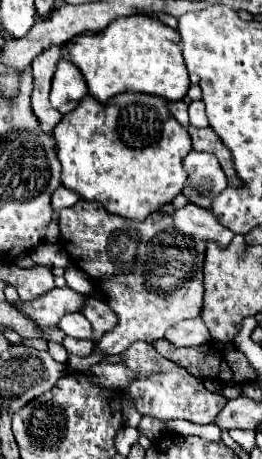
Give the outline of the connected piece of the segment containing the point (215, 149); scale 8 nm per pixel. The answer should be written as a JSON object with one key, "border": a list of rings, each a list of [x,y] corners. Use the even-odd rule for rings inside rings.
{"border":[[[189,126],[189,136],[193,140],[193,150],[207,150],[207,152],[213,152],[221,166],[225,168],[227,176],[233,178],[233,162],[231,162],[231,154],[229,150],[225,150],[221,138],[217,138],[217,134],[213,134],[211,128],[195,128],[195,126]]]}

